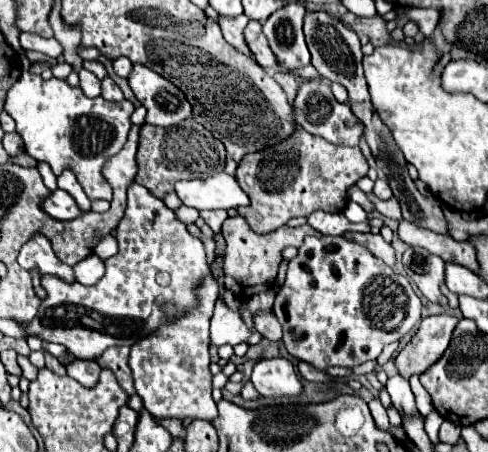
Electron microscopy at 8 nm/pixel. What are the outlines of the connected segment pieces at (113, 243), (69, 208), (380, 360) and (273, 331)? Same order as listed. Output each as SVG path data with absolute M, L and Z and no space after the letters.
M111 235L103 237L103 241L99 241L99 245L95 247L95 253L97 253L103 261L105 261L107 257L115 255L115 253L117 253L117 239L111 237Z
M55 189L55 191L43 201L43 209L45 209L51 217L63 219L63 221L67 221L67 219L77 219L77 217L81 215L81 209L79 209L79 205L75 203L75 199L73 199L69 193L65 193L63 189Z
M398 342L386 345L383 348L379 357L376 359L376 367L380 367L387 363L397 353L398 346L399 346Z
M265 311L265 313L257 313L255 315L255 329L271 339L271 341L279 341L281 339L281 329L279 329L279 321L277 317L271 313L271 311Z

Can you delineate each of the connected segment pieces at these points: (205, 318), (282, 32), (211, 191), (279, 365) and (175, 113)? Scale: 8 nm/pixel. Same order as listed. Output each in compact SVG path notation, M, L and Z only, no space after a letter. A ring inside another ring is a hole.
M213 273L203 281L199 291L199 307L183 315L177 323L165 325L161 331L137 341L131 347L129 365L135 379L137 395L141 395L147 411L159 419L203 419L213 421L217 417L217 405L211 397L211 373L209 373L209 319L217 301L217 281Z
M289 3L263 23L263 33L269 41L271 51L277 57L277 63L289 73L311 63L311 55L301 31L303 15L303 5Z
M225 171L209 179L179 181L179 185L175 185L175 193L183 201L183 205L195 207L199 211L249 205L247 193L239 187L237 179L233 175L227 175Z
M259 359L253 367L251 381L263 397L295 397L303 393L297 369L289 359Z
M137 63L129 75L129 85L135 97L147 107L145 123L171 127L193 117L193 107L183 91L149 67Z

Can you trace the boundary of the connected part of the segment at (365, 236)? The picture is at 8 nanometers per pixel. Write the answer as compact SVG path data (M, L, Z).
M347 231L343 233L345 239L349 241L359 241L359 245L367 247L375 257L379 257L381 261L385 261L387 265L395 265L395 251L393 247L381 237L381 233L353 233L353 231Z

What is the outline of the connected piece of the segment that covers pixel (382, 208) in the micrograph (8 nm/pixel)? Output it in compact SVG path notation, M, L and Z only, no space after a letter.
M369 193L367 197L373 201L375 209L377 209L379 213L383 213L385 217L393 217L393 219L398 221L402 220L401 206L395 197L391 197L391 199L387 199L387 201L381 201L381 199L377 199L373 193Z

